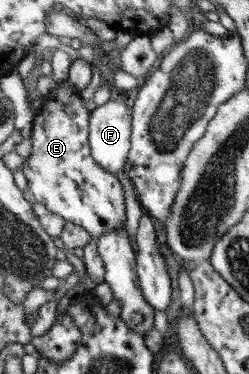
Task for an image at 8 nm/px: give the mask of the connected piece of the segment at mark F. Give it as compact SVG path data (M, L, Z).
M110 99L92 109L90 115L90 146L95 161L107 171L117 175L126 169L132 148L132 108L123 99Z

